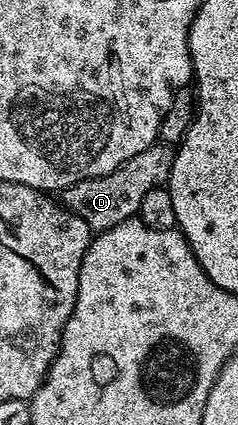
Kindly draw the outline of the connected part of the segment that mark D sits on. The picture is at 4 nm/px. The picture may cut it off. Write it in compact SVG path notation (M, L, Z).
M156 142L144 152L139 152L127 160L121 168L105 176L91 177L89 180L71 185L60 193L60 201L67 210L81 216L93 232L107 230L114 224L119 224L121 220L134 217L147 194L157 187L160 189L166 185L174 159L174 149L168 143Z

